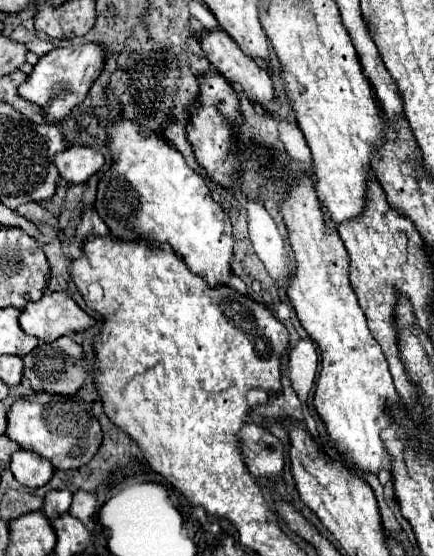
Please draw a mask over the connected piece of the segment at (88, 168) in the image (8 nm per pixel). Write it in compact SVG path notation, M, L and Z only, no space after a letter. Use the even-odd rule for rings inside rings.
M71 145L69 149L55 155L55 165L61 177L73 185L85 183L91 175L95 175L103 167L105 159L99 151L91 147Z

